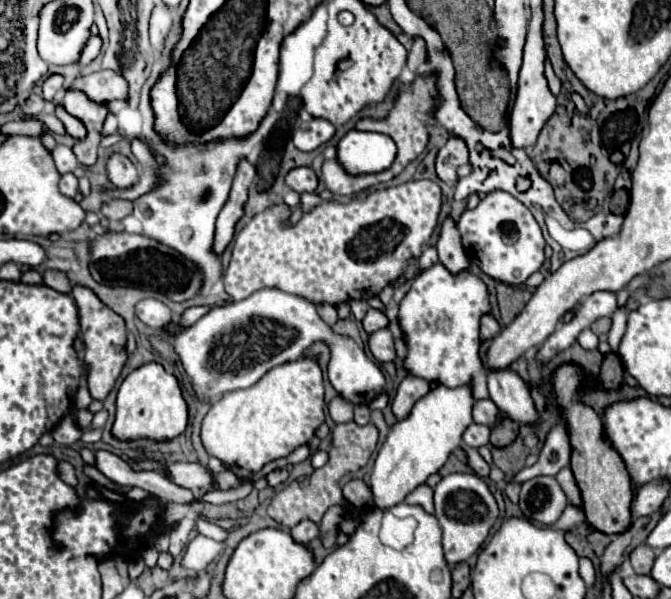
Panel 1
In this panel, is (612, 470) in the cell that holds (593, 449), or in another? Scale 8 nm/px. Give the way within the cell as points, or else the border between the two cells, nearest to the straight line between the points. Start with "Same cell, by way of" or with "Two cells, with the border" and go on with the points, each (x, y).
Same cell, by way of (608, 454)

